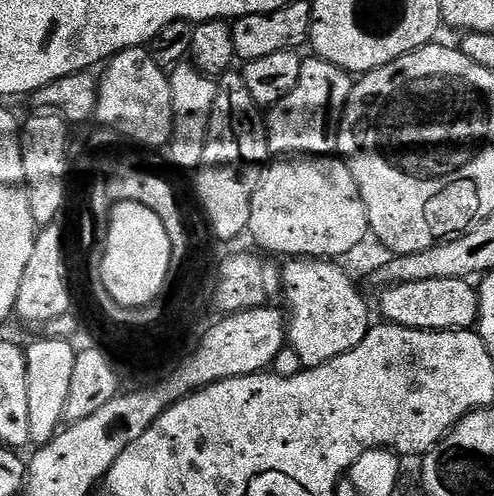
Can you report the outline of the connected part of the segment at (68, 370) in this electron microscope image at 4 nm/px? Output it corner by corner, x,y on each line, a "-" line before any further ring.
34,339
33,345
25,348
27,358
27,394
29,395
29,421
31,422
31,441
34,445
46,444
57,435
65,420
67,394
71,394
71,374
75,371
76,347
72,348
68,339

